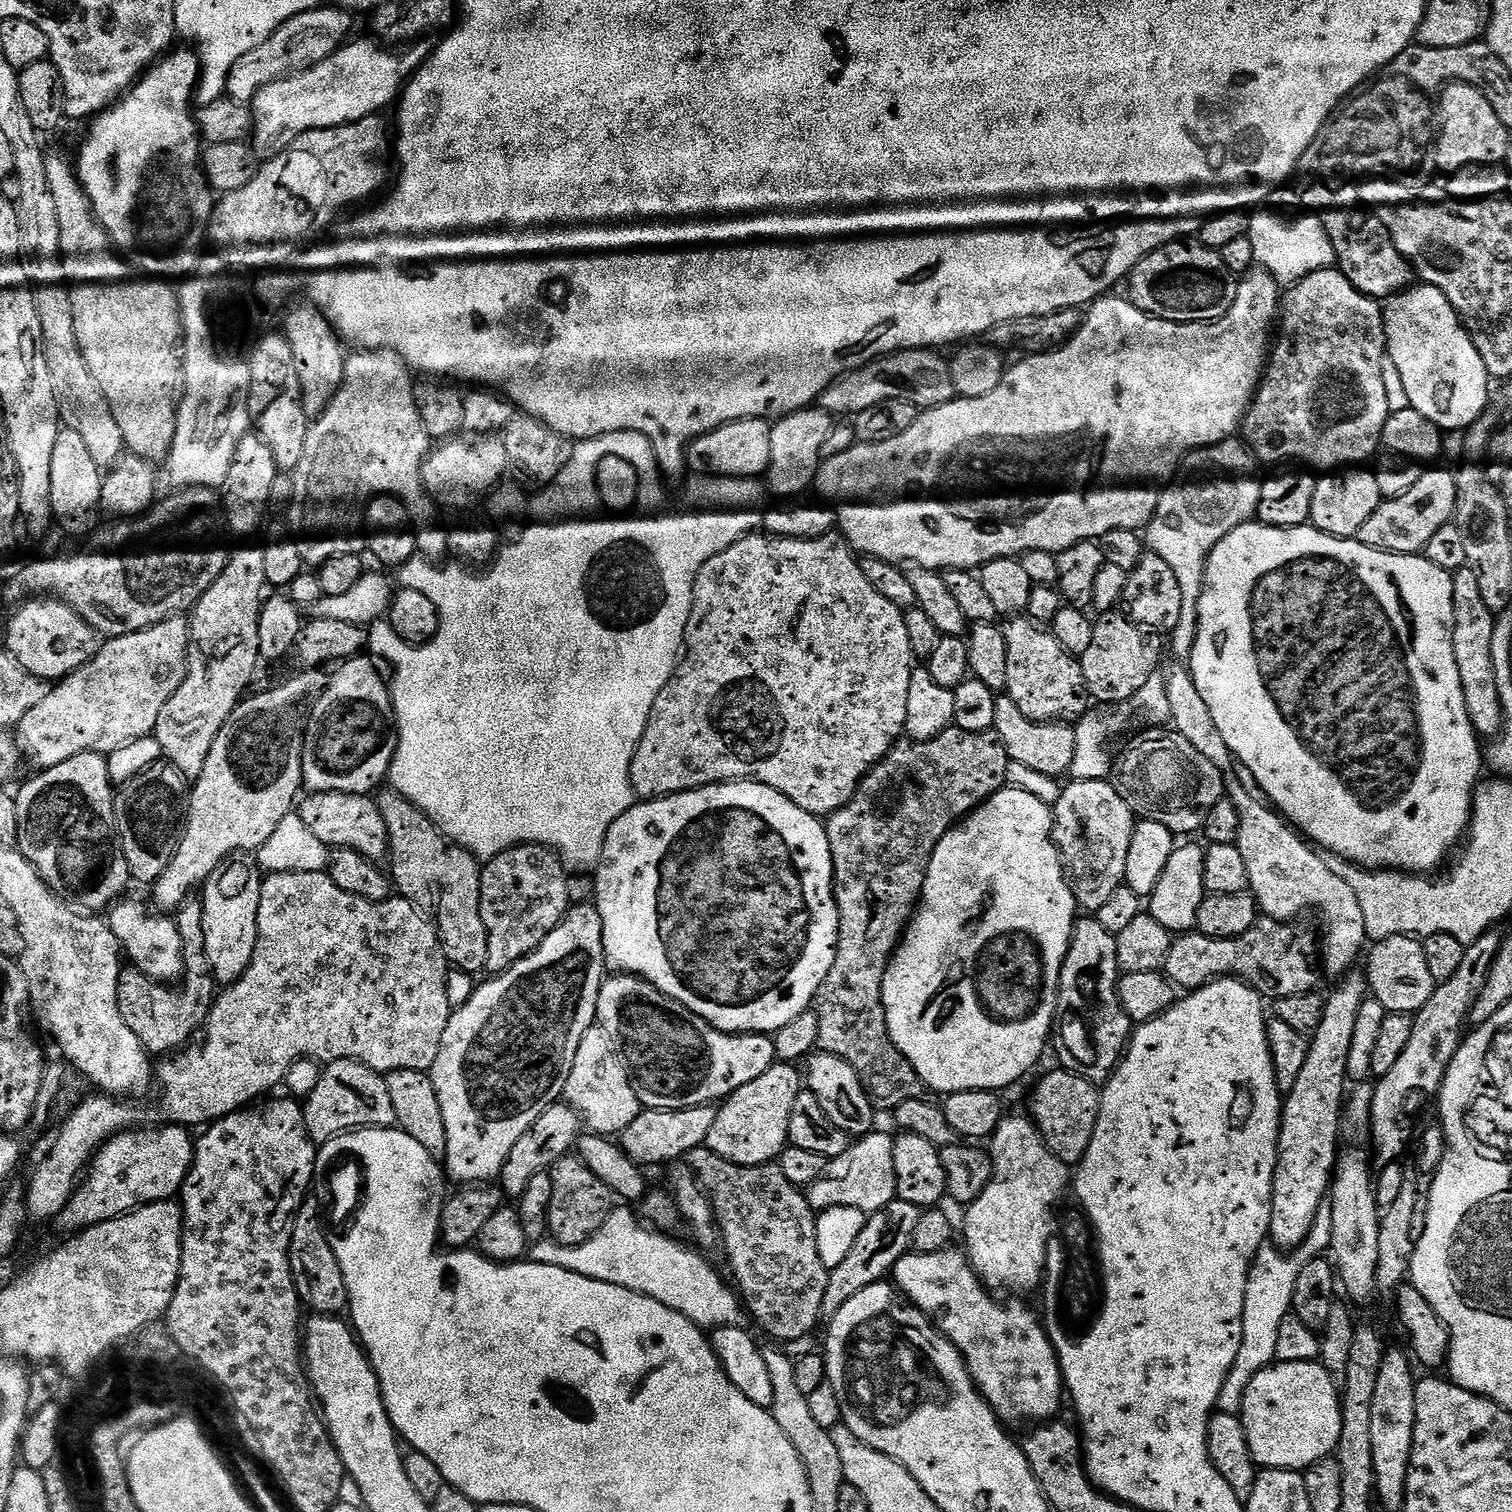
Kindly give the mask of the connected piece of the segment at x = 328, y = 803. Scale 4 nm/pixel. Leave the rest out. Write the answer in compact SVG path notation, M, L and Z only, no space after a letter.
M315 792L305 795L299 801L298 813L307 829L329 850L349 848L375 862L383 861L388 855L386 824L375 801L369 795Z

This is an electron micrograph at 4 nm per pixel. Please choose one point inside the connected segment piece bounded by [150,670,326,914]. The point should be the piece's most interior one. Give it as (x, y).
(254, 771)

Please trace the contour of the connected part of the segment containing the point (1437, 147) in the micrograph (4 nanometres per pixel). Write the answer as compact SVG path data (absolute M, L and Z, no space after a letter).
M1448 82L1438 101L1438 135L1434 140L1434 164L1444 174L1451 174L1471 164L1503 165L1508 156L1510 130L1498 118L1494 106L1477 85Z

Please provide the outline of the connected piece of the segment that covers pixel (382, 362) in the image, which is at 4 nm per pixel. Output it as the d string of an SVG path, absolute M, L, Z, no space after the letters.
M388 348L356 350L353 353L344 361L344 377L338 394L334 394L330 406L309 423L302 462L298 462L295 472L291 473L294 494L286 509L286 517L292 527L291 535L296 539L298 554L302 554L308 566L319 566L343 556L360 556L365 551L362 513L373 498L387 494L413 506L426 496L420 482L420 471L430 451L430 441L422 427L422 414L412 393L413 373L407 362Z

